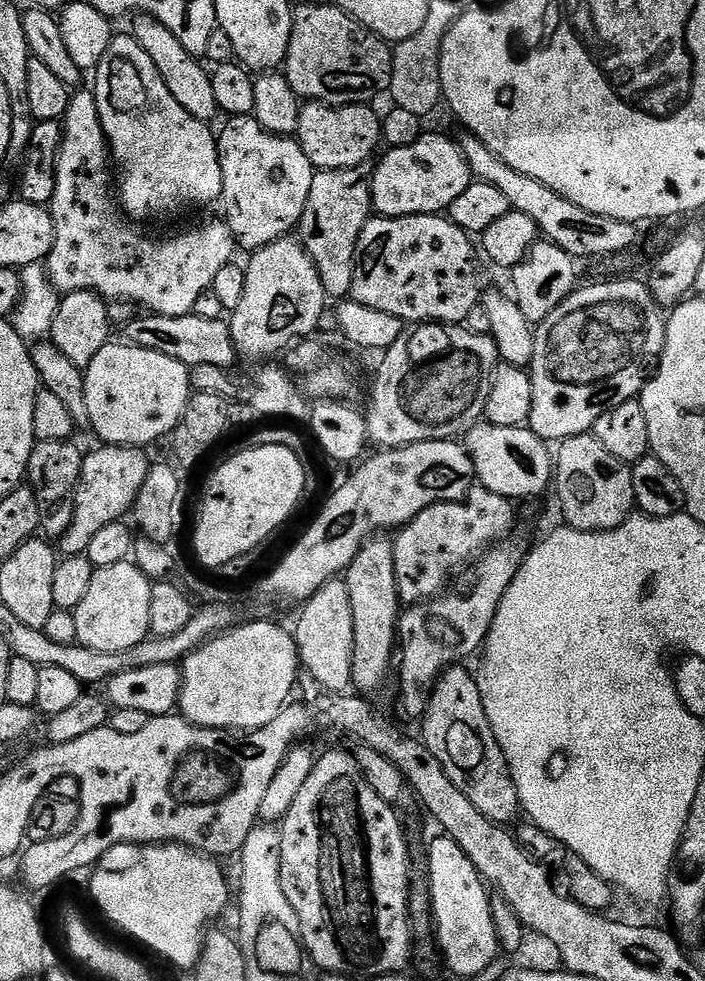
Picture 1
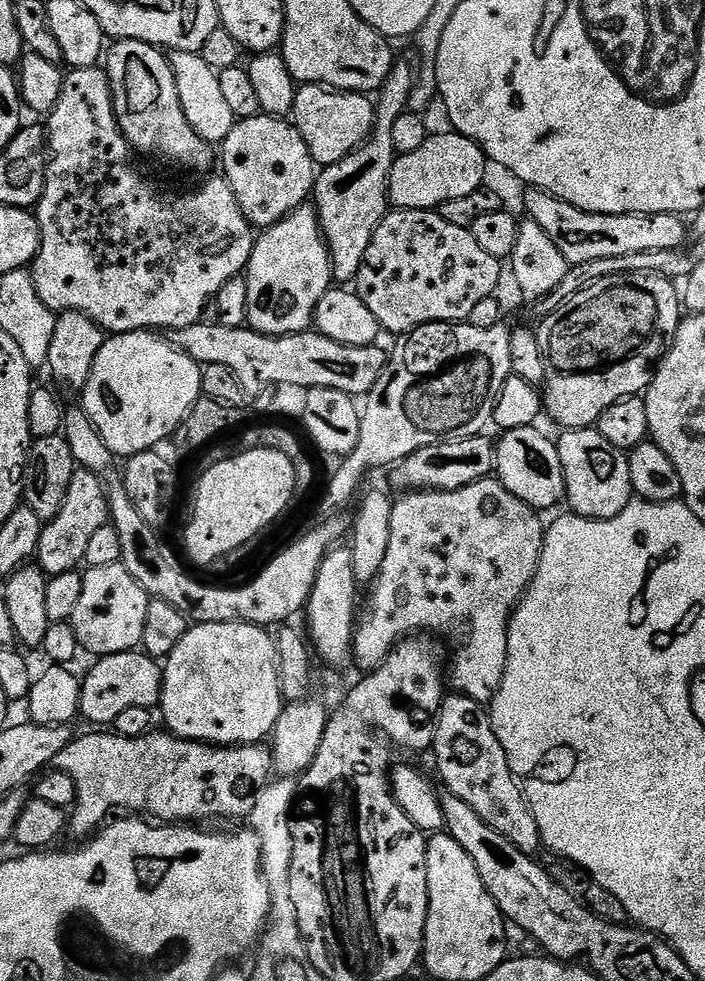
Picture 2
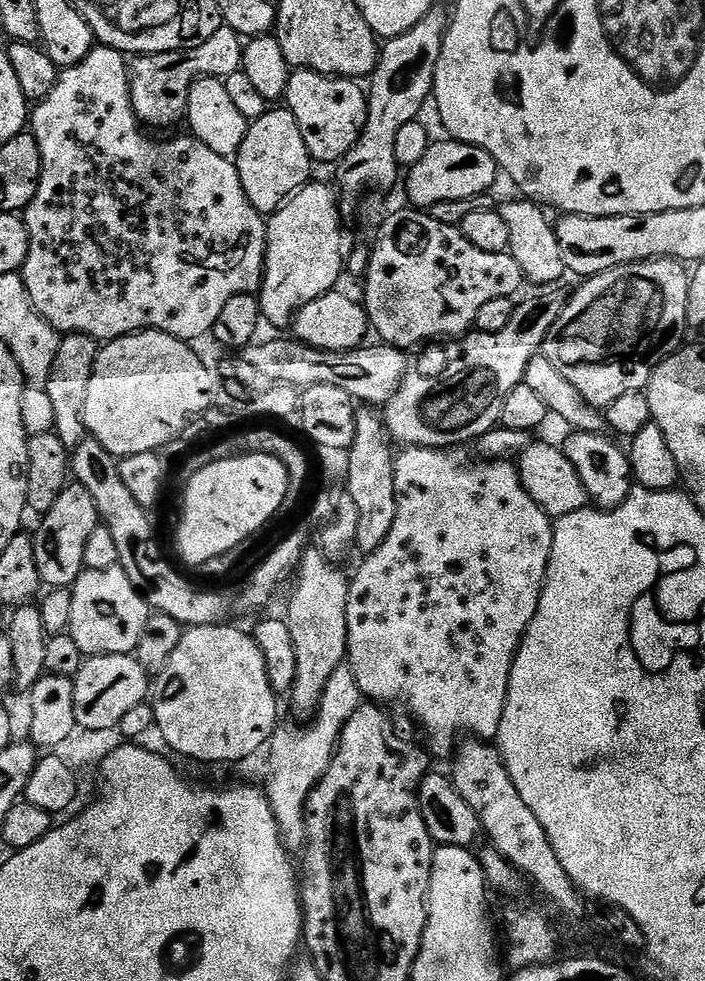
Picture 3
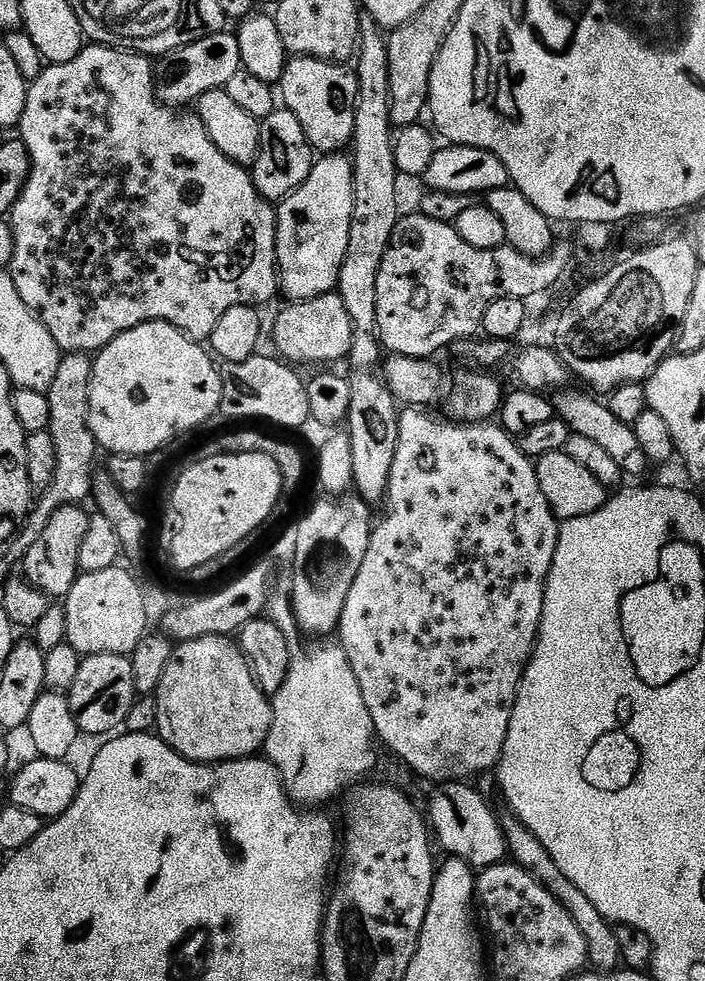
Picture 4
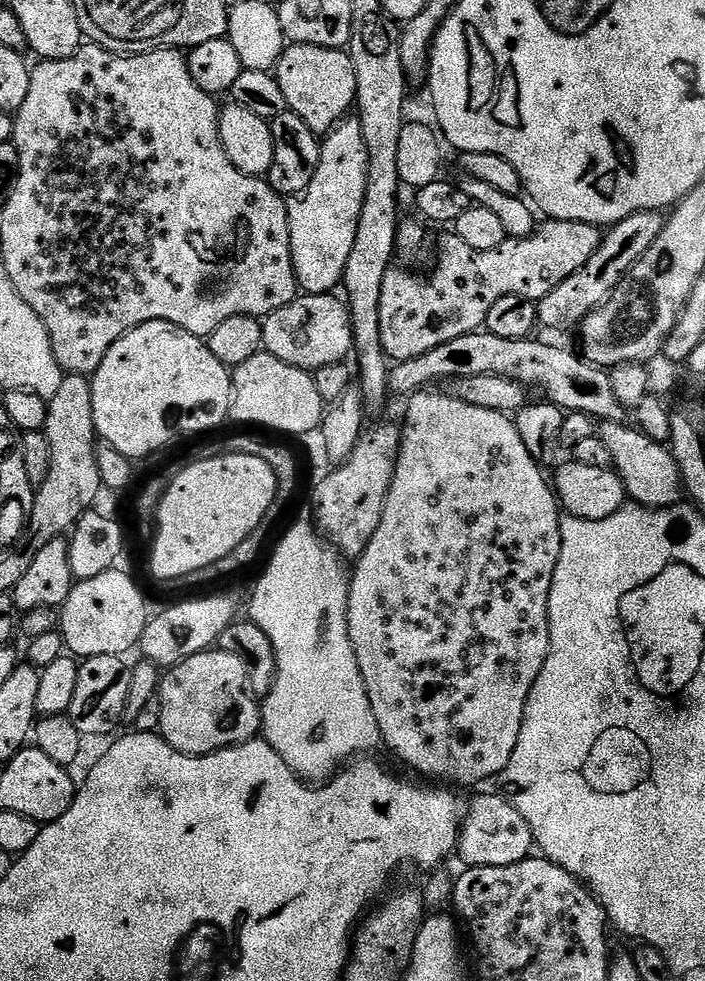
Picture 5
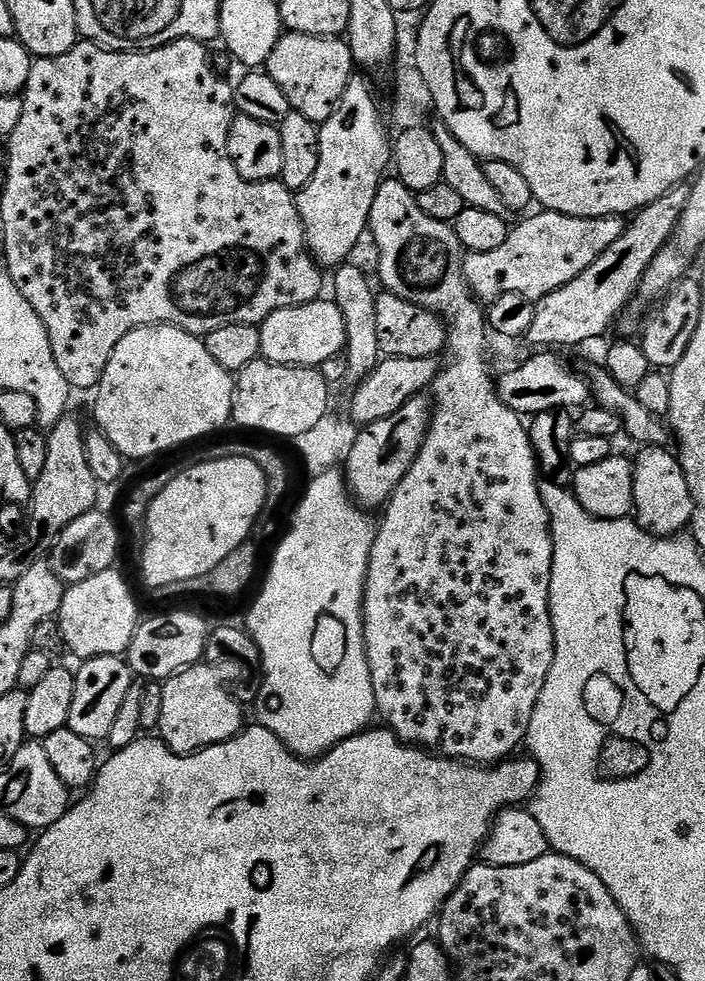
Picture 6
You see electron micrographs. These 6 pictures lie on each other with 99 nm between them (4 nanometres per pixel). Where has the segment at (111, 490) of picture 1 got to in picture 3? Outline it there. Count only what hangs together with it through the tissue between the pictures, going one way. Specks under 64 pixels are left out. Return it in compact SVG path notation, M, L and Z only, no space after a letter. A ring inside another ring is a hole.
M69 482L58 494L58 502L43 513L40 529L34 532L34 558L38 562L38 574L41 581L49 589L71 588L85 571L84 555L86 542L90 534L101 527L100 515L96 513L94 498L90 498L90 490L86 486Z

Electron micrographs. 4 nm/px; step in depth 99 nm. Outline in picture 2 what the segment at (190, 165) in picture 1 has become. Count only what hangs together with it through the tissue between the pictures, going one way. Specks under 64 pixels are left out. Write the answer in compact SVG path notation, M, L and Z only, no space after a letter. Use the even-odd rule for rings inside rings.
M142 38L115 41L107 49L104 69L111 84L112 101L119 128L137 153L142 152L194 170L206 170L211 166L214 160L213 149L194 133L194 128L187 122L178 99L177 86L174 85L173 68L168 62L168 56L161 49Z

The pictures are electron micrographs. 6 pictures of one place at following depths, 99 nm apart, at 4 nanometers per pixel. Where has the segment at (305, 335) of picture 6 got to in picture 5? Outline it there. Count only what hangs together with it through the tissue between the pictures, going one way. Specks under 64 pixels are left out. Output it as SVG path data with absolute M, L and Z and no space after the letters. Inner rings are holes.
M297 295L295 300L282 306L282 310L274 310L270 315L263 317L262 323L264 325L263 351L270 353L274 358L282 358L282 362L287 364L293 364L305 370L315 370L331 364L343 364L353 355L352 323L348 305L339 295Z

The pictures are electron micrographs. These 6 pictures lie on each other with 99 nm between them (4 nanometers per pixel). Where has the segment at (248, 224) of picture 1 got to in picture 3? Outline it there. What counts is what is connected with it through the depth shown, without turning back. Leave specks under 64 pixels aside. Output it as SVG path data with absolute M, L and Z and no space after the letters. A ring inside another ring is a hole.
M284 106L269 107L262 118L249 123L248 133L236 151L234 163L238 178L242 178L242 190L246 190L246 198L250 198L252 205L265 214L278 211L288 197L296 195L313 179L314 161L306 150L302 130L298 130L294 114Z

